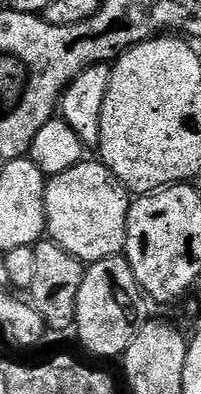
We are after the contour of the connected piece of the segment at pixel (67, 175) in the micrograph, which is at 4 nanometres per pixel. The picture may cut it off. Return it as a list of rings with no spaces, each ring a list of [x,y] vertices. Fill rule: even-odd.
[[[85,159],[44,186],[46,233],[64,252],[91,263],[119,257],[124,251],[130,194],[99,160]]]

